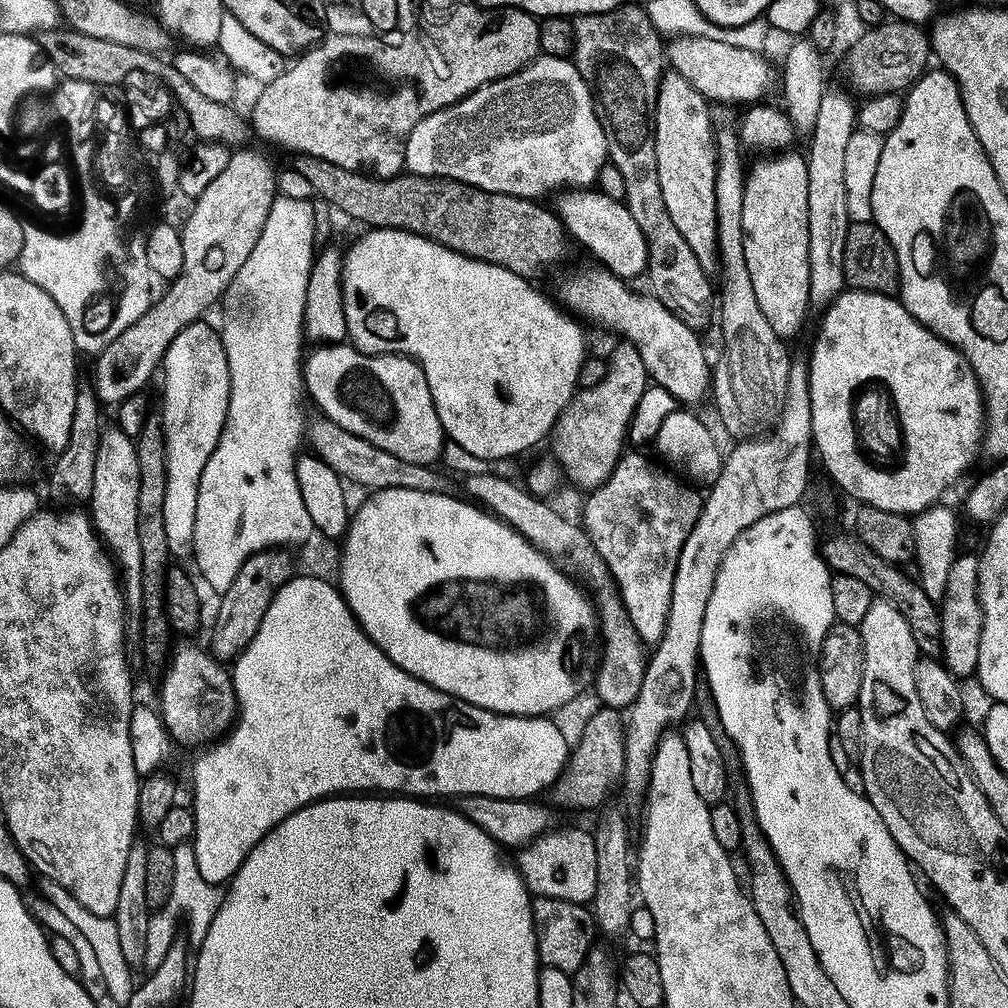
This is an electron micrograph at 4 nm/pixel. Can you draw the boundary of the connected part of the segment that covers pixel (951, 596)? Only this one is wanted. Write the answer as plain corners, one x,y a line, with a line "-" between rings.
957,555
946,580
943,599
938,604
940,625
942,626
942,663
957,678
971,677
978,666
978,646
980,645
982,622
984,621
978,592
979,565
979,559
975,555

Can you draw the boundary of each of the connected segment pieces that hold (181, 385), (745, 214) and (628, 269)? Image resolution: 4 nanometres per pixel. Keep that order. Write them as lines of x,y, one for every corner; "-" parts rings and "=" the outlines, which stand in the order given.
203,319
187,325
166,349
164,372
164,430
166,490
162,502
166,538
173,557
193,555
194,518
198,510
198,490
206,462
214,454
226,422
230,402
230,366
223,335
=
772,154
757,159
760,161
756,169
747,173
742,198
742,255
743,271
753,284
754,298
762,314
781,338
789,338
803,326
804,315
810,311
810,234
806,210
808,162
803,155
784,155
788,154
=
582,188
561,191
556,198
554,211
564,223
564,231
592,255
589,257
595,263
609,268
615,276
625,282
632,282
635,276
645,275
648,267
646,238
623,200
610,198
598,190

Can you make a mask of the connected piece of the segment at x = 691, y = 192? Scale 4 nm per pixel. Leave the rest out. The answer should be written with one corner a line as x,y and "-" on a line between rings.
668,70
661,76
660,88
656,92
654,127
656,130
658,182
662,185
662,202
666,202
666,214
670,214
670,222
674,222
674,226
678,226
678,234
682,234
682,238
686,238
686,242
690,242
690,250
694,250
694,254
702,267
705,270
711,269
711,264
716,260
716,244
718,245
718,225
716,222
716,133
714,131
713,109
710,107
709,101
705,100
702,94
698,94
698,90
694,90
694,86
690,86
690,82
686,82
686,78
682,78
682,74

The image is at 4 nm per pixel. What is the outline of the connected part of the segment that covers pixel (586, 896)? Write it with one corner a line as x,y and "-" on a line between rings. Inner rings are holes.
564,828
561,832
549,830
531,844
515,853
515,867
533,897
545,896
551,900
587,905
598,886
597,843
591,831

